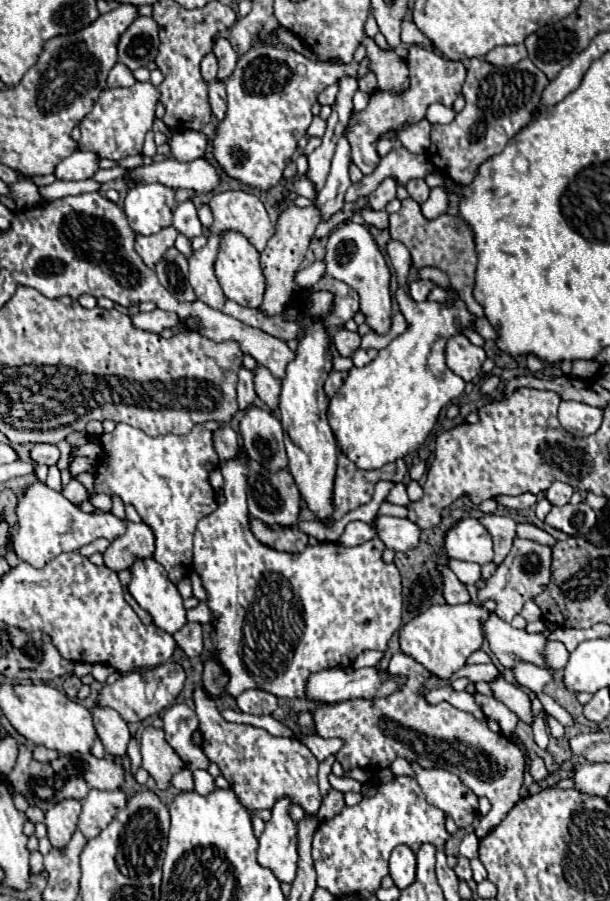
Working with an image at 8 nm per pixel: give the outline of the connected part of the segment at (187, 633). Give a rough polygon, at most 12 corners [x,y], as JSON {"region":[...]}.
{"region":[[187,622],[173,634],[177,646],[197,658],[203,652],[199,622]]}

